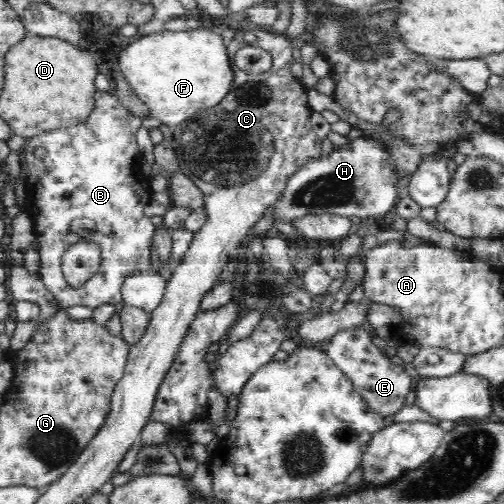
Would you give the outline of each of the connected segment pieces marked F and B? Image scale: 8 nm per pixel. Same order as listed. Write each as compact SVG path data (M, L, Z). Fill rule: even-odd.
M210 27L147 34L119 51L117 65L133 92L148 106L151 116L171 128L224 100L231 91L234 80L234 66L224 40L221 35L212 32Z
M97 90L95 107L82 123L75 124L74 127L43 132L29 138L25 152L28 170L26 211L33 218L37 233L36 242L41 261L37 275L64 310L75 306L94 310L104 303L114 305L123 300L121 288L128 276L152 270L150 249L153 247L156 227L152 224L151 218L144 214L144 208L152 201L153 192L150 176L146 176L142 171L143 158L136 143L136 132L142 126L142 120L142 117L136 116L128 110L128 107L124 107L114 92ZM36 148L44 148L46 156L36 158L34 155ZM82 218L89 218L96 223L96 230L92 230L86 239L100 246L101 266L92 279L86 280L82 286L72 287L63 277L61 262L68 246L82 240L70 230L70 224Z

